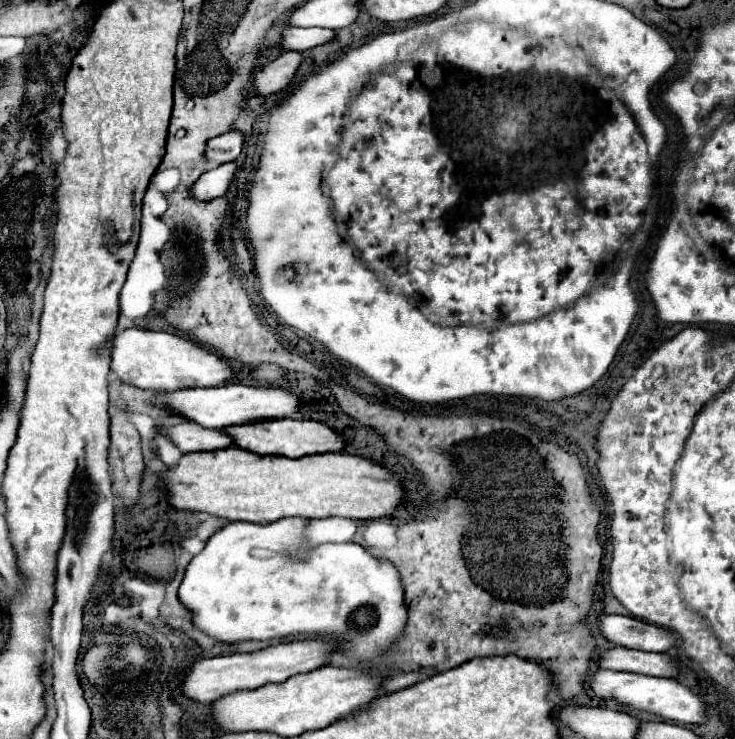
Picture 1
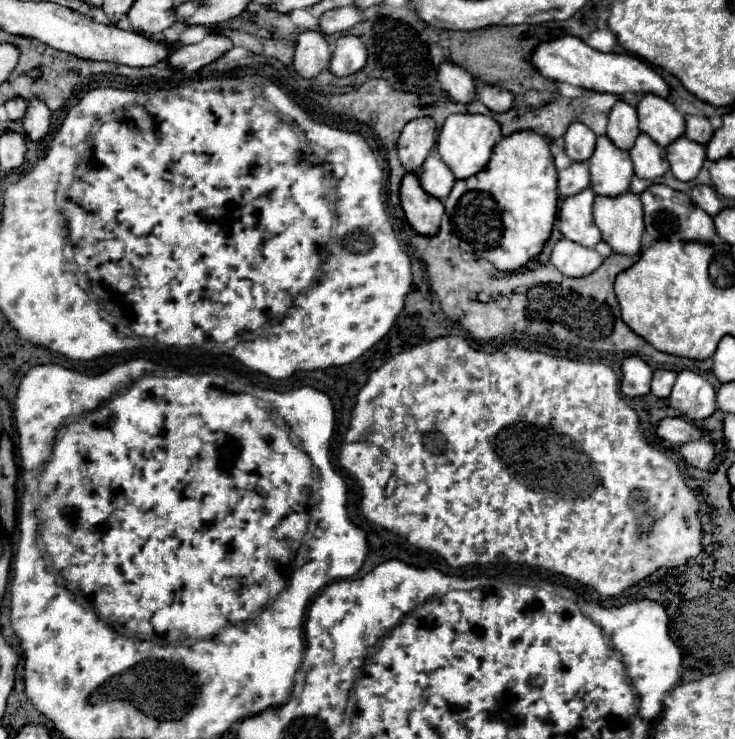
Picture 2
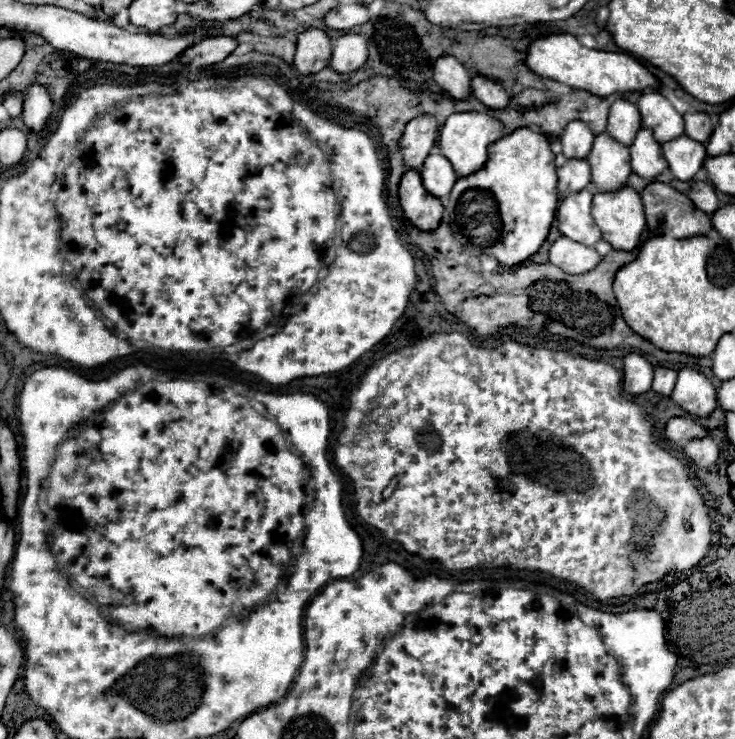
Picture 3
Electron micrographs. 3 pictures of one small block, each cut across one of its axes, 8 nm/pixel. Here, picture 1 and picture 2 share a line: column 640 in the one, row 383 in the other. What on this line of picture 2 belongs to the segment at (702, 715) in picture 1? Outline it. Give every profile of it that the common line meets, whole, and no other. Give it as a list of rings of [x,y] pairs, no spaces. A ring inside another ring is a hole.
[[[682,370],[676,376],[676,384],[670,394],[672,408],[686,414],[690,420],[704,420],[716,410],[716,390],[700,374]]]

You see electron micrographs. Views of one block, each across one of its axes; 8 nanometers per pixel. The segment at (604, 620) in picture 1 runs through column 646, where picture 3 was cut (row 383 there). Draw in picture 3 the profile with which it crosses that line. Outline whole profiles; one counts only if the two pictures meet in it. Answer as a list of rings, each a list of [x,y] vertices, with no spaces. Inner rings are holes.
[[[640,354],[624,356],[624,392],[644,394],[650,390],[654,378],[654,366]]]

